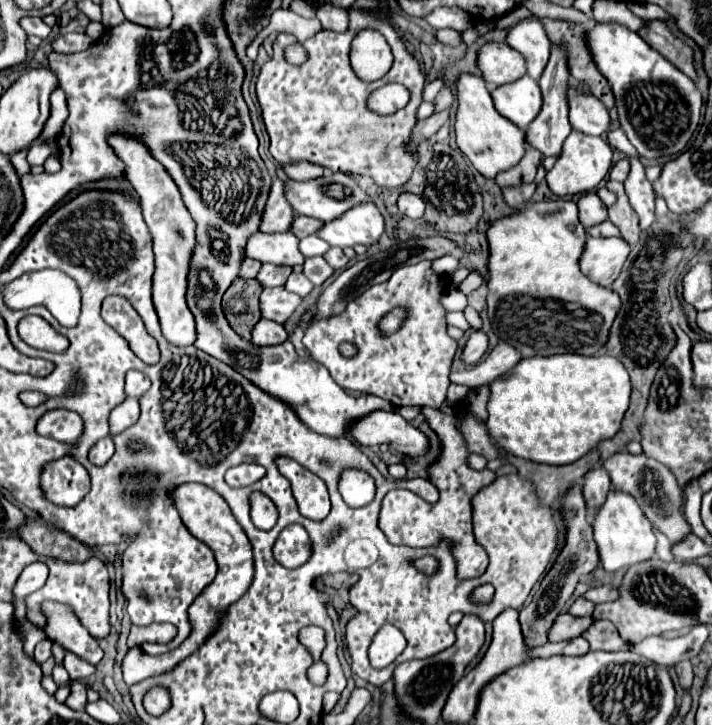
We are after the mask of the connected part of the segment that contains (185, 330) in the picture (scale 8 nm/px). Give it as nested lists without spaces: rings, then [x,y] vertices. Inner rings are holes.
[[[109,136],[109,144],[117,152],[117,156],[125,162],[127,180],[141,198],[143,218],[153,236],[153,252],[155,252],[153,304],[159,314],[161,332],[175,346],[191,346],[195,340],[195,320],[185,304],[185,288],[187,288],[189,258],[195,246],[195,224],[187,208],[183,206],[175,182],[143,144],[127,136]]]

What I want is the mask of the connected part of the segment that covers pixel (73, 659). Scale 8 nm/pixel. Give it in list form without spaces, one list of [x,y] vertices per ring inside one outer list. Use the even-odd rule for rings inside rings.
[[[66,652],[63,666],[69,672],[71,680],[85,680],[91,674],[95,674],[95,666],[91,666],[89,662],[85,662],[85,660],[71,652]]]

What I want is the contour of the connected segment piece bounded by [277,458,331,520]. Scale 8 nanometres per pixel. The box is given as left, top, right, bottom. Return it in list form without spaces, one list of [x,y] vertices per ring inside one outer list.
[[[279,458],[277,468],[291,483],[299,512],[311,520],[323,520],[331,509],[325,482],[291,458]]]

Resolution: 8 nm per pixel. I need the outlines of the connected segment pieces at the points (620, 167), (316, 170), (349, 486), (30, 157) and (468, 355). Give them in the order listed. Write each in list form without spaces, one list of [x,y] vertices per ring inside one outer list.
[[[619,160],[613,168],[611,168],[611,174],[609,174],[609,178],[611,180],[617,180],[617,182],[625,182],[627,180],[627,176],[629,176],[629,160]]]
[[[299,162],[299,164],[283,164],[283,172],[291,178],[291,180],[311,180],[323,174],[323,166],[311,164],[311,162]]]
[[[345,470],[339,482],[339,492],[349,506],[359,508],[371,502],[371,498],[375,496],[375,484],[373,478],[365,472]]]
[[[34,144],[27,153],[27,161],[31,166],[43,165],[48,156],[55,150],[55,144]]]
[[[477,330],[469,336],[469,340],[461,352],[461,360],[465,364],[475,364],[477,360],[481,360],[485,350],[487,350],[487,336],[481,330]]]

